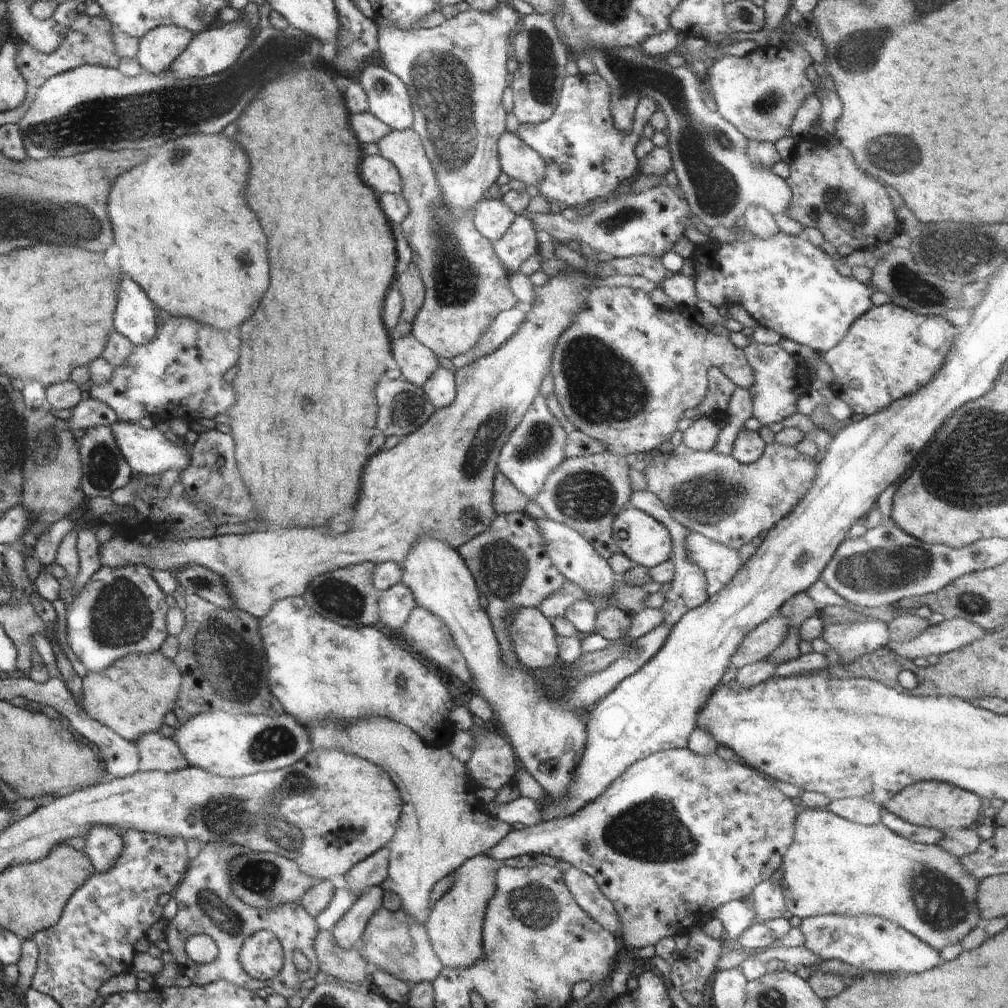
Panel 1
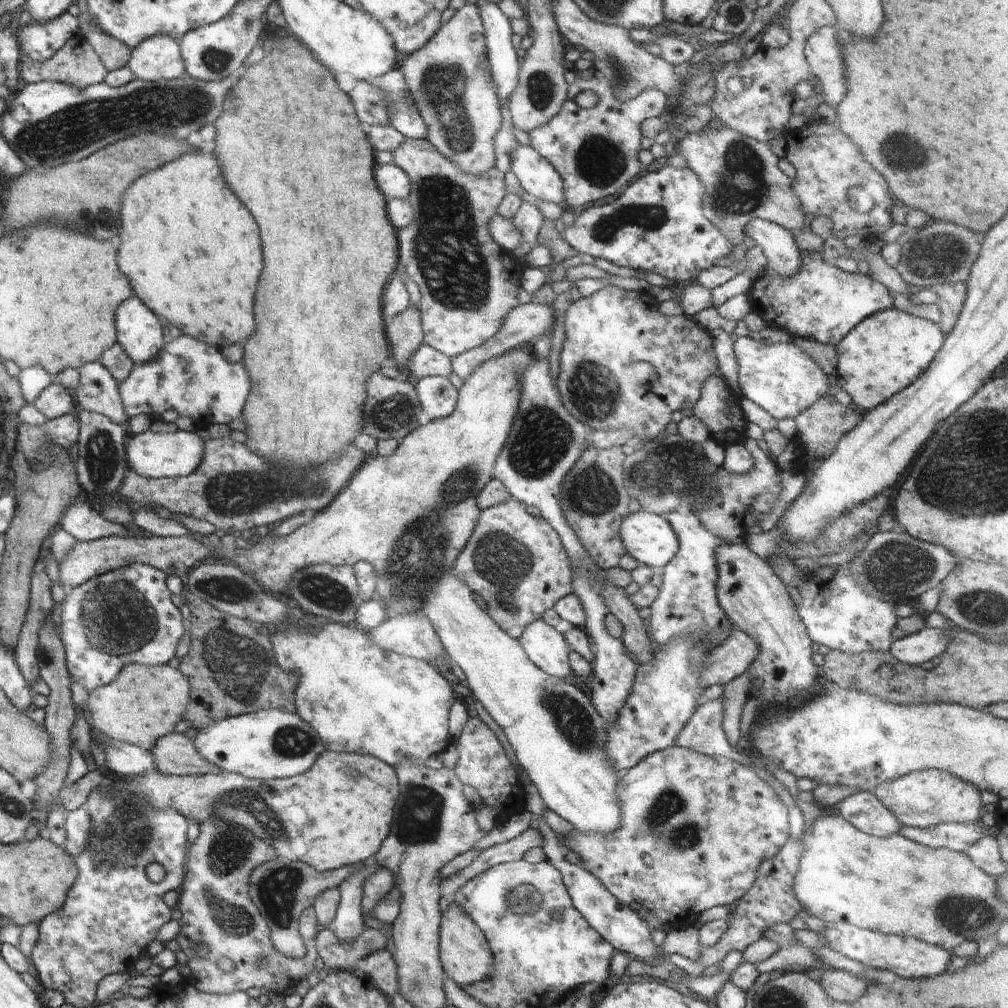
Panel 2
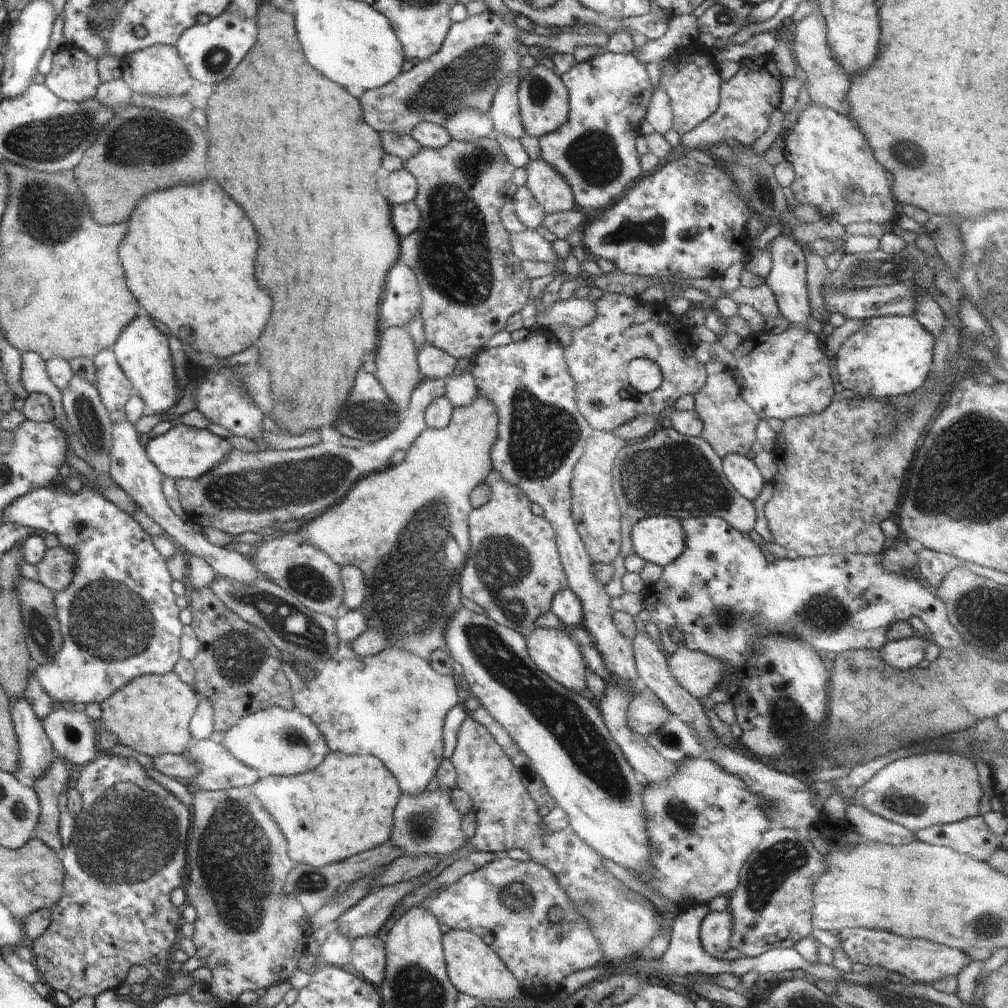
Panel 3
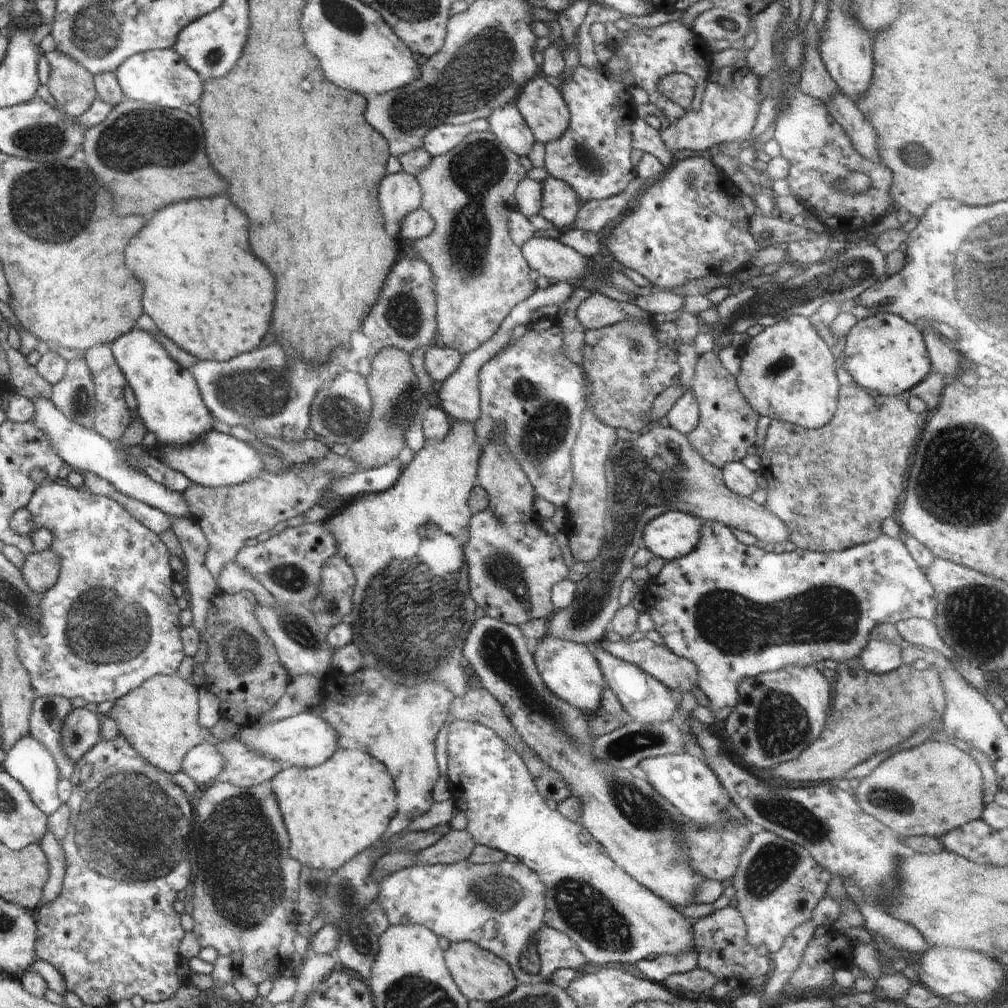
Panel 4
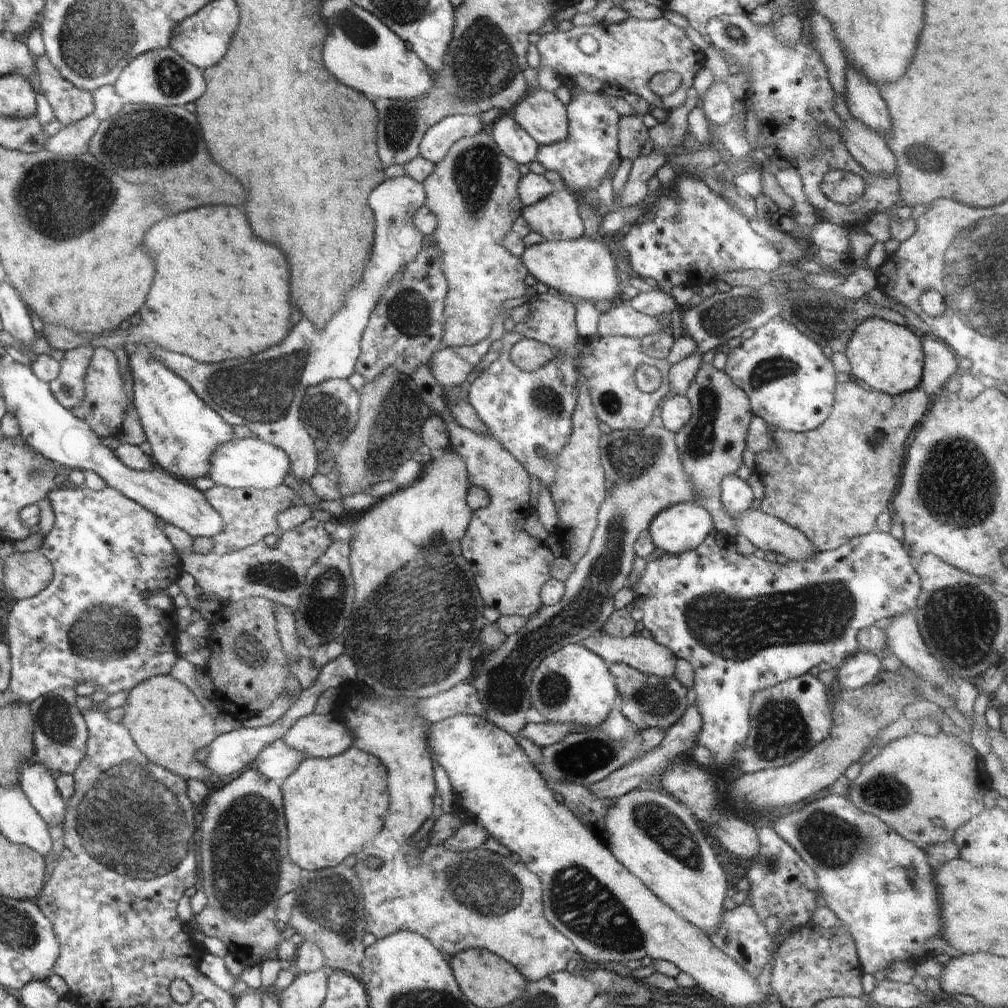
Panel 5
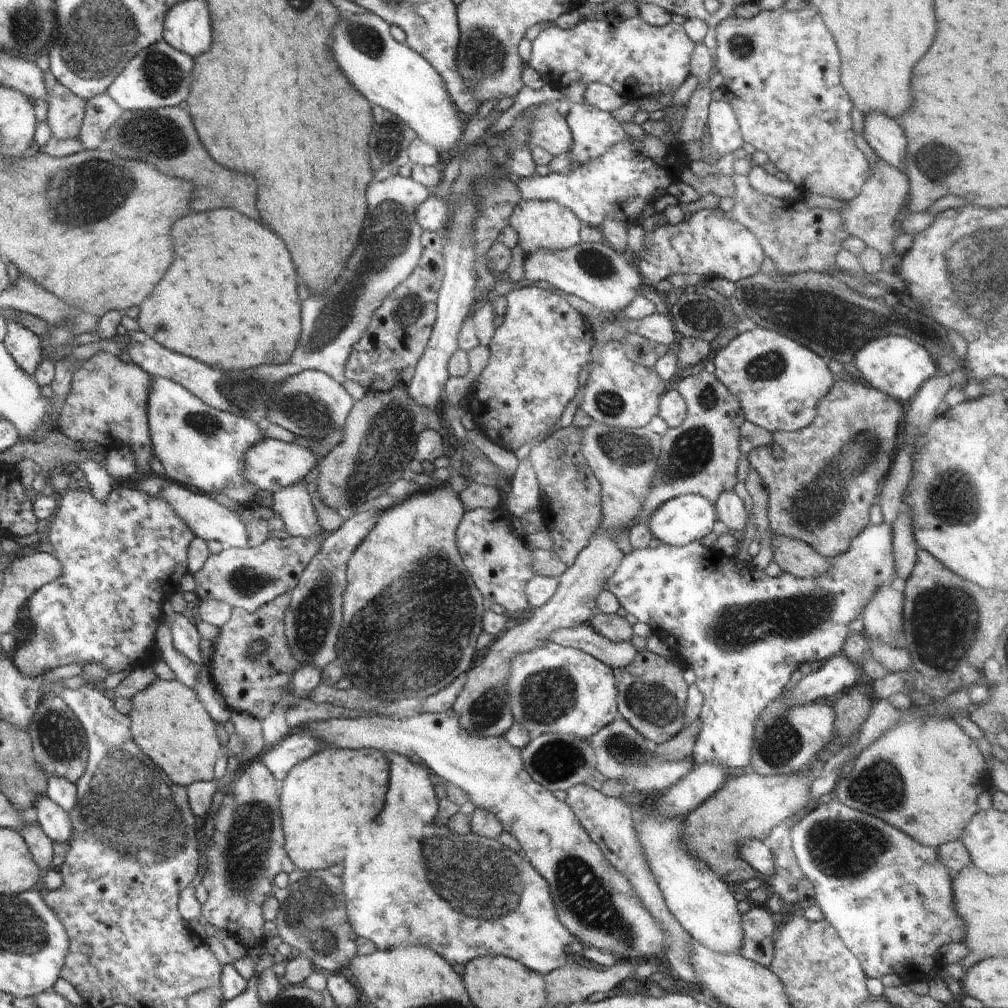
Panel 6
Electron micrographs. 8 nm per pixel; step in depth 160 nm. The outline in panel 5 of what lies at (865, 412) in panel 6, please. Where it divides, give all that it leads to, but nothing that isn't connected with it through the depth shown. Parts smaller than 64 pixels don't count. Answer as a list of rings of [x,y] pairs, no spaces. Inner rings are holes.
[[[841,377],[837,381],[834,396],[836,402],[832,414],[820,428],[802,434],[772,428],[777,447],[755,456],[755,471],[765,486],[761,509],[801,530],[818,551],[836,550],[852,538],[875,530],[877,516],[889,507],[894,492],[898,490],[898,470],[902,474],[906,438],[922,420],[933,400],[920,386],[892,396],[866,388],[850,377]]]

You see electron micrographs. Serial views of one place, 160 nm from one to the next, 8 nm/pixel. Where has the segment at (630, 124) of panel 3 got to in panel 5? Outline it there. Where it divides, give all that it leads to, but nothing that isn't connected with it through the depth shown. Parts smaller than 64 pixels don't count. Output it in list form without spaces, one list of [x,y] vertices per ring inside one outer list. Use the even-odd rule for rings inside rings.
[[[571,88],[570,103],[566,105],[568,134],[564,140],[554,144],[540,145],[535,160],[547,170],[556,170],[561,176],[561,183],[575,195],[596,191],[604,178],[613,178],[619,156],[619,122],[621,114],[612,106],[612,97],[602,90],[588,92],[584,89]]]

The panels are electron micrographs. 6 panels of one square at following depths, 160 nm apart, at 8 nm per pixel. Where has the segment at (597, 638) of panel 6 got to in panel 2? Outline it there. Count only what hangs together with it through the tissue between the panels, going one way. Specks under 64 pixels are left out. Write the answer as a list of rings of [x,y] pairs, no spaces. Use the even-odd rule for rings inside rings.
[[[735,628],[711,654],[710,664],[703,671],[705,688],[713,684],[728,684],[746,672],[757,657],[759,648],[743,630]]]

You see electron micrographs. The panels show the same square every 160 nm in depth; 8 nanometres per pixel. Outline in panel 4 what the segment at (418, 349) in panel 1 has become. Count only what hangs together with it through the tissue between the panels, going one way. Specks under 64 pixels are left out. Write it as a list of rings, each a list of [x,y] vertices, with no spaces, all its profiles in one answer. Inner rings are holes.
[[[434,345],[425,353],[425,368],[428,376],[436,383],[443,383],[454,372],[458,372],[464,355],[445,345]]]

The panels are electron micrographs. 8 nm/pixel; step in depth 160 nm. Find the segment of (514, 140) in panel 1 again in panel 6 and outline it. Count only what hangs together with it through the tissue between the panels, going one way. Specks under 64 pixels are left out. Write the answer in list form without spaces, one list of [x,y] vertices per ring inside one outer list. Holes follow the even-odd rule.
[[[520,199],[513,208],[509,224],[516,229],[519,245],[525,250],[526,258],[536,251],[557,248],[567,249],[581,243],[580,229],[584,226],[581,220],[564,205],[554,201],[537,201]]]

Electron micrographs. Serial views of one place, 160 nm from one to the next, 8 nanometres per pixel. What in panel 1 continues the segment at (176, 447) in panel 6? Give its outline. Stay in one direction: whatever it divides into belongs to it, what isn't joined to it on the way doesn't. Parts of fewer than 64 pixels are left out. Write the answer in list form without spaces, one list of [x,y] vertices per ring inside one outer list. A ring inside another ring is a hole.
[[[120,276],[118,310],[115,311],[115,330],[128,337],[132,344],[147,343],[155,336],[156,314],[146,292],[130,278]]]

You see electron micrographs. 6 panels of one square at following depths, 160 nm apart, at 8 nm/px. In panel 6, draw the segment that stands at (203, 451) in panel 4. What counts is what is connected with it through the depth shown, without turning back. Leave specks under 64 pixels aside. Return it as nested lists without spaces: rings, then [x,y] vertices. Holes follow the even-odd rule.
[[[264,438],[259,440],[259,443],[248,447],[244,453],[243,477],[257,490],[274,494],[284,487],[304,481],[318,460],[319,456],[313,448],[287,443],[279,439]]]

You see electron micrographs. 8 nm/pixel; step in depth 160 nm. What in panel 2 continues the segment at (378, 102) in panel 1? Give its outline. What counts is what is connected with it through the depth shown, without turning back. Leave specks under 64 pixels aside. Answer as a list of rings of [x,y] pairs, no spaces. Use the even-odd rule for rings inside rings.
[[[398,66],[390,69],[385,75],[370,79],[369,82],[382,89],[385,94],[389,123],[405,138],[425,139],[426,123],[412,104],[406,79]]]

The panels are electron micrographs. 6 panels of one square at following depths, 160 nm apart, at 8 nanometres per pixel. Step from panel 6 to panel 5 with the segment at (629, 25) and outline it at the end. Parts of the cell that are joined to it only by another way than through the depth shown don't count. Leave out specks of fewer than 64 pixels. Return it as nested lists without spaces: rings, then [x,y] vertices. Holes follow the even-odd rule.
[[[663,16],[656,20],[628,17],[615,29],[600,22],[596,25],[576,26],[566,32],[542,30],[536,45],[541,56],[540,64],[556,68],[561,78],[591,74],[604,84],[616,83],[621,89],[627,90],[629,98],[642,107],[658,107],[667,113],[684,104],[687,90],[693,86],[694,76],[707,62],[704,50],[688,38],[686,31]],[[582,34],[590,34],[598,41],[598,49],[593,54],[587,55],[578,47],[578,40]],[[665,70],[680,74],[682,82],[674,94],[660,97],[648,87],[648,81],[654,74]]]

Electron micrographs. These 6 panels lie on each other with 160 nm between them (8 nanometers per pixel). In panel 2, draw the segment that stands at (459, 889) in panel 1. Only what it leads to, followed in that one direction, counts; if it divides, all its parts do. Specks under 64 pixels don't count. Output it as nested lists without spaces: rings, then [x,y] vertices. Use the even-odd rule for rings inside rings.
[[[450,903],[443,912],[439,930],[439,959],[446,976],[458,986],[481,986],[492,982],[495,975],[493,952],[480,927],[458,905]]]

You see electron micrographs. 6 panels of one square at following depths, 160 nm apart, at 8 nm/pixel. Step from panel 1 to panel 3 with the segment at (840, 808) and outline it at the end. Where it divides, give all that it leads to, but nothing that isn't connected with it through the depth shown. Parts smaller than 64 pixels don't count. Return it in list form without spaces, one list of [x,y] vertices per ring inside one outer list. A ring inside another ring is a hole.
[[[848,802],[845,818],[850,822],[849,828],[852,828],[858,837],[865,837],[868,841],[901,845],[914,840],[914,834],[905,826],[851,802]]]

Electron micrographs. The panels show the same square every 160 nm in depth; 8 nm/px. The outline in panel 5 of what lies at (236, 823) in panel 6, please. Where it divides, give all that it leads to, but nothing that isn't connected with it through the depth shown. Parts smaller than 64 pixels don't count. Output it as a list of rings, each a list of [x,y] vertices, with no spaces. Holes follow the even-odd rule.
[[[246,768],[238,778],[213,790],[205,802],[206,812],[199,833],[202,836],[199,846],[203,878],[196,880],[196,883],[203,884],[202,891],[207,896],[207,903],[198,915],[193,915],[193,920],[199,925],[200,933],[223,941],[229,952],[244,966],[260,966],[268,959],[268,954],[279,947],[279,942],[285,939],[286,933],[274,926],[276,906],[282,895],[299,885],[302,873],[302,869],[289,857],[281,787],[272,779],[262,776],[255,768]]]

